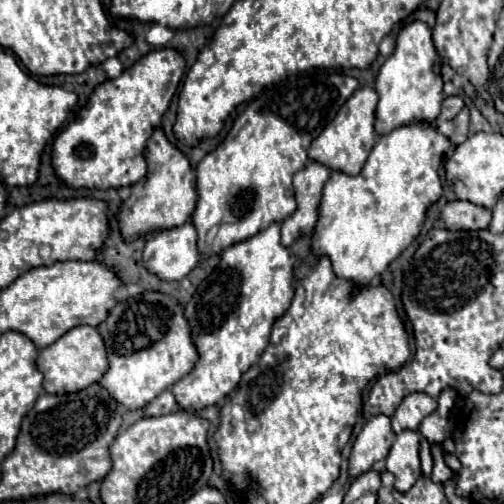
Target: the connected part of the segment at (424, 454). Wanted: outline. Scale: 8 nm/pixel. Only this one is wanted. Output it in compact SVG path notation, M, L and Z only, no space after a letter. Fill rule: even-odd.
M420 443L420 469L424 477L430 477L432 473L432 455L430 455L430 445Z

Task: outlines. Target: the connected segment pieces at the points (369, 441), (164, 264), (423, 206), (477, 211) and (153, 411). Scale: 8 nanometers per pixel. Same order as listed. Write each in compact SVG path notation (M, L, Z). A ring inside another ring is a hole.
M376 415L372 417L352 445L352 453L348 459L348 477L356 479L362 473L372 469L372 463L384 461L390 447L392 447L392 433L390 417Z
M192 223L164 229L146 241L142 251L144 267L164 281L184 279L198 263L196 229Z
M412 123L398 127L388 135L382 135L370 151L366 165L356 177L338 171L332 173L328 185L324 185L322 201L318 207L318 221L310 243L312 253L318 259L326 255L332 261L336 277L352 281L356 289L370 285L418 237L426 209L440 199L442 183L438 177L438 167L448 147L448 137L438 135L432 125Z
M450 201L442 207L440 219L450 231L476 231L486 229L490 223L490 211L470 201Z
M170 391L160 393L154 401L150 401L144 407L144 417L158 417L158 415L168 415L176 409L176 399L172 397Z

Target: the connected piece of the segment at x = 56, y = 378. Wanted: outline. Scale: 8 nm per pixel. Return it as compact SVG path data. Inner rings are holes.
M88 325L72 327L56 343L38 353L36 367L44 375L42 387L46 393L50 395L76 393L80 389L94 385L104 375L104 369L108 369L108 361L104 357L104 341L100 341L100 333L96 327Z

